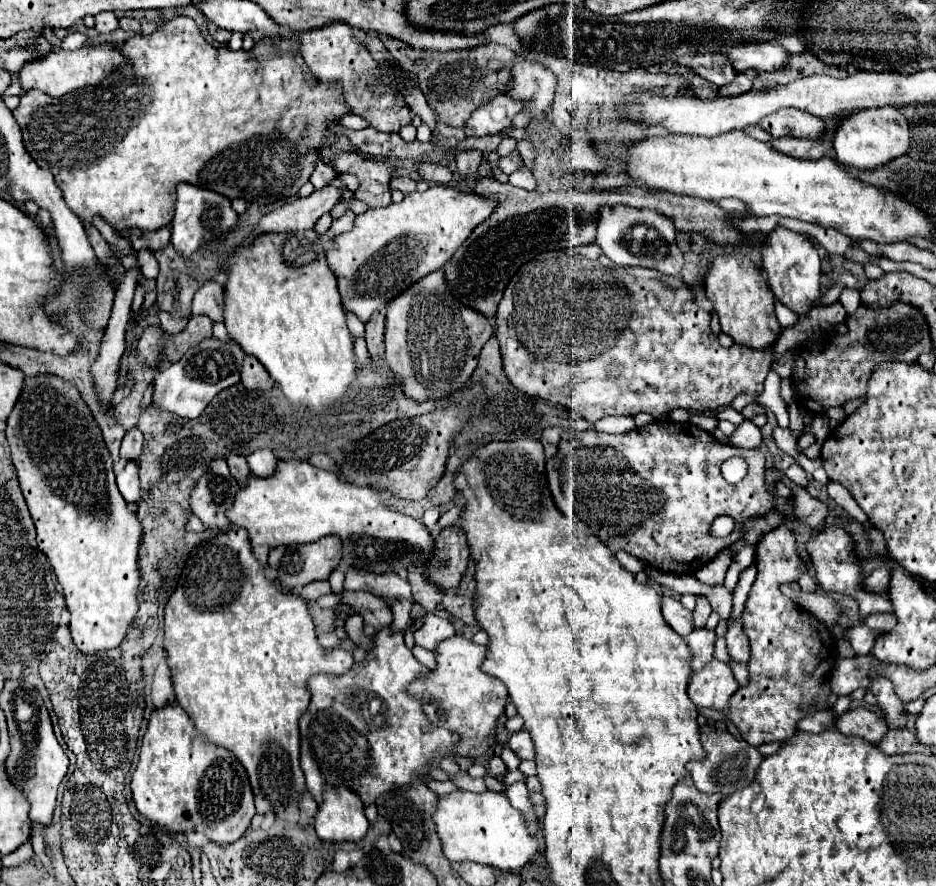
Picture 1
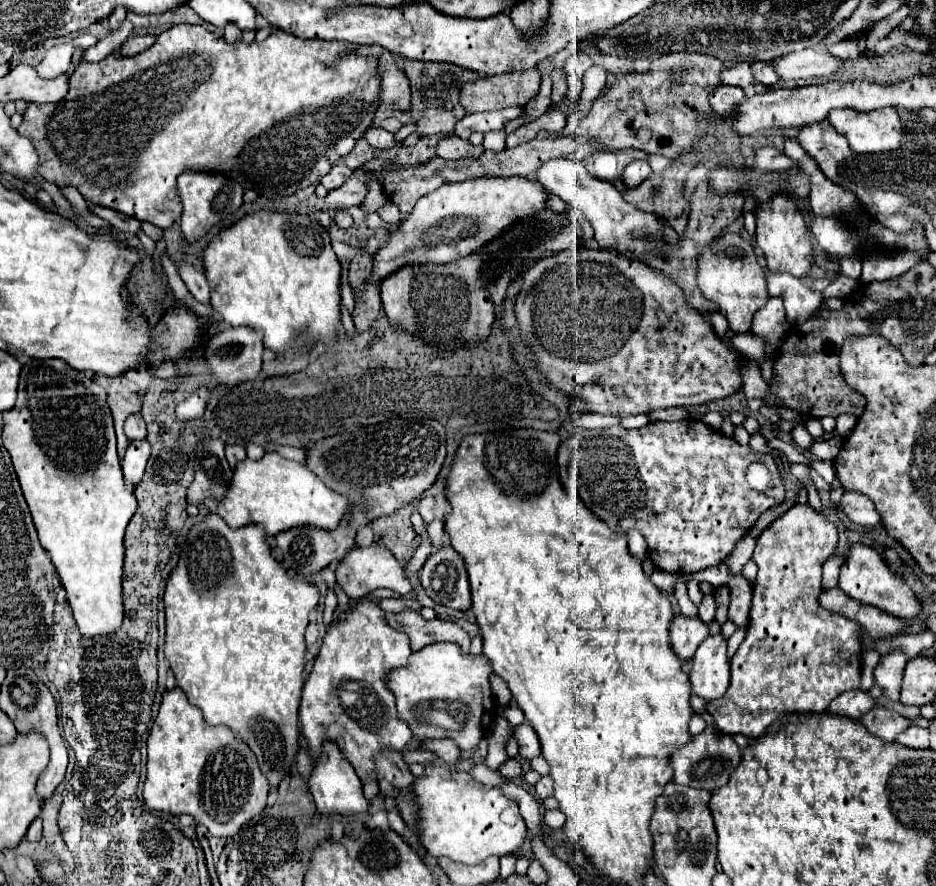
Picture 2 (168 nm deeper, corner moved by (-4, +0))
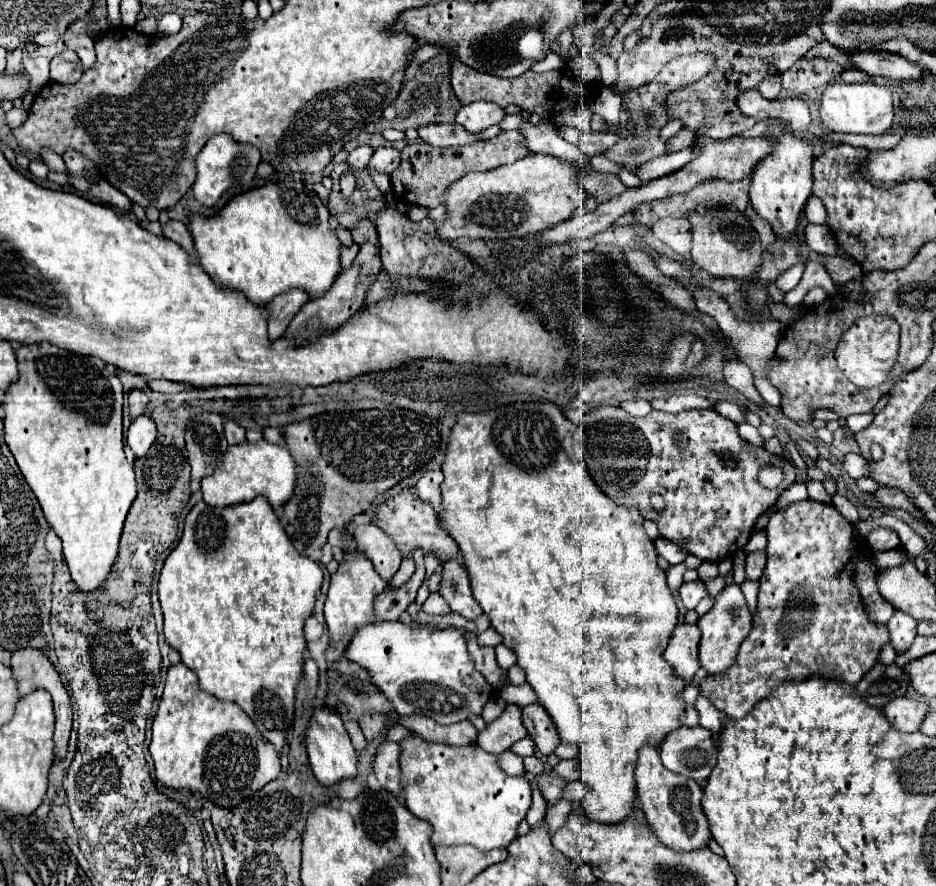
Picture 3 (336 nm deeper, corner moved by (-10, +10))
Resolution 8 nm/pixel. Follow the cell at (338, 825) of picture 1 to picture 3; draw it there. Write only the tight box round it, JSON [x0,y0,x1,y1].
[305,708,357,786]

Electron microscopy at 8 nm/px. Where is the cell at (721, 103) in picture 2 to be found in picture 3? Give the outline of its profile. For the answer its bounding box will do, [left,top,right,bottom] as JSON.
[739,90,811,132]

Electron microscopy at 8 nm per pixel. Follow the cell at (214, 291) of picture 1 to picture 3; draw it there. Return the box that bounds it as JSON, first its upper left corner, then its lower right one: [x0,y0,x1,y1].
[161,220,195,256]

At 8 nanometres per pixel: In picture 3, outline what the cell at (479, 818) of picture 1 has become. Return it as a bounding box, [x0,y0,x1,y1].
[399,732,531,850]

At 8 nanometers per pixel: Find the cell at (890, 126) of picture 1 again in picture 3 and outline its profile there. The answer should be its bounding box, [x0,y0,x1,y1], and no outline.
[821,82,893,134]

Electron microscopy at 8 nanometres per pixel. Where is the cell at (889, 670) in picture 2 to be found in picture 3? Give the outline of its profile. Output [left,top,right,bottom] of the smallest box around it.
[887,610,917,654]

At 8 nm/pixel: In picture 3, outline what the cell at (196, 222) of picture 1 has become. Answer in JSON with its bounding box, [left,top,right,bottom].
[193,134,261,206]

